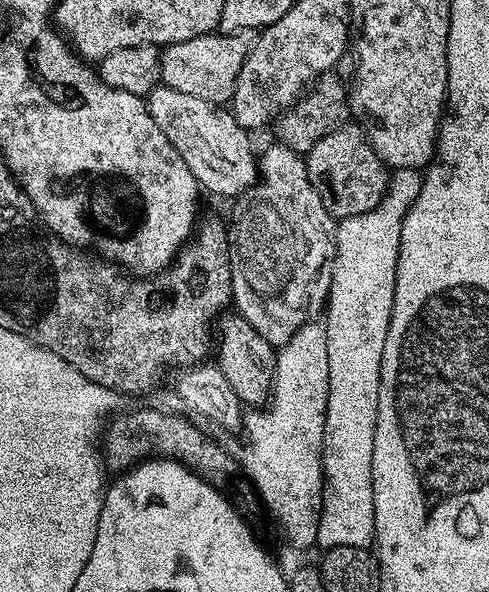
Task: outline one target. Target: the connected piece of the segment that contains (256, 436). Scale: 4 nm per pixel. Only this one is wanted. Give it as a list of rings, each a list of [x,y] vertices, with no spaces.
[[[319,320],[305,323],[277,353],[269,405],[244,413],[242,427],[250,439],[249,452],[235,450],[233,457],[242,475],[255,484],[258,494],[281,524],[290,546],[307,550],[317,543],[324,496],[322,450],[330,394],[324,323]]]

